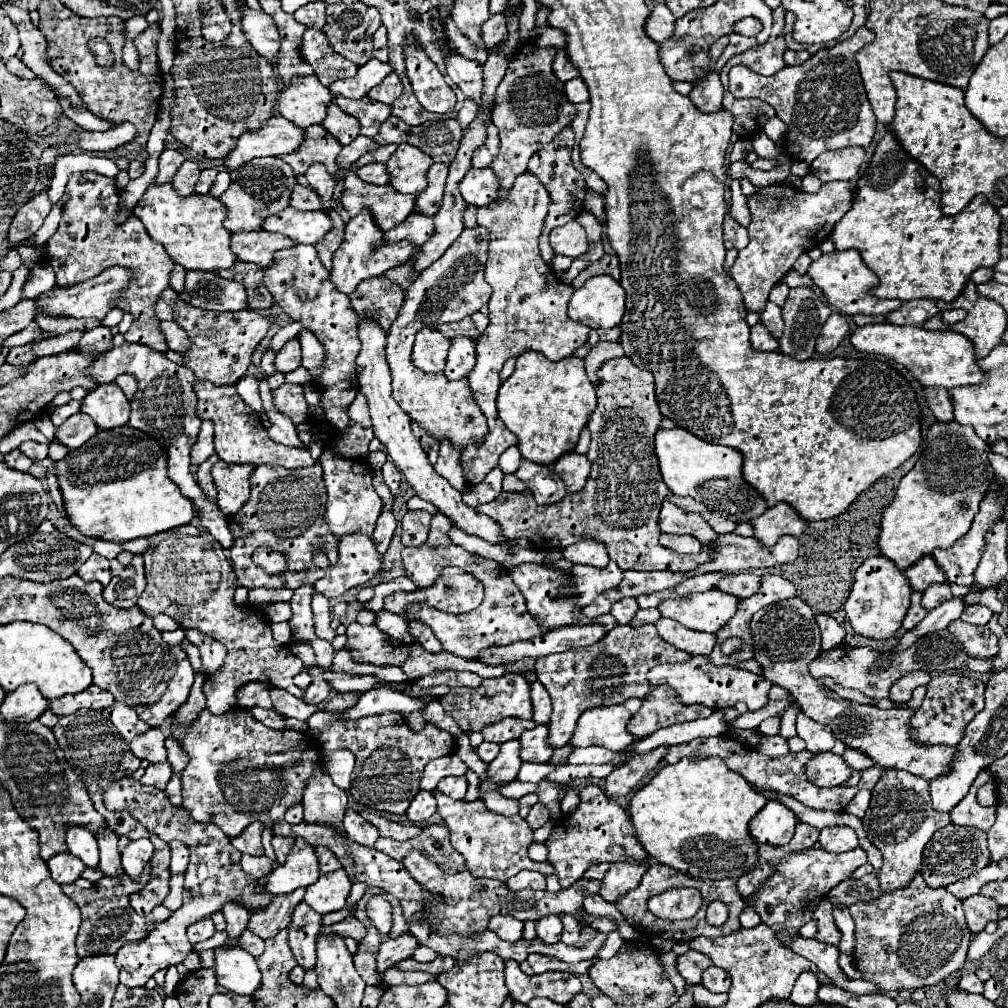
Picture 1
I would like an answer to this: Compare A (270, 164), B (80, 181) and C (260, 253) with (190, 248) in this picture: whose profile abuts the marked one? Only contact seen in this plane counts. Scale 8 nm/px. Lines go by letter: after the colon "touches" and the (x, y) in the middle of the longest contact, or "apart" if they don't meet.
A: touches (226, 216)
B: touches (151, 238)
C: touches (230, 248)

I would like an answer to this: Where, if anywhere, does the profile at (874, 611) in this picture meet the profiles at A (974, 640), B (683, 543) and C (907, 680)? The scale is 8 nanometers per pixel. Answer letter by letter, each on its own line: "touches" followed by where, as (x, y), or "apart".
A: apart
B: apart
C: apart

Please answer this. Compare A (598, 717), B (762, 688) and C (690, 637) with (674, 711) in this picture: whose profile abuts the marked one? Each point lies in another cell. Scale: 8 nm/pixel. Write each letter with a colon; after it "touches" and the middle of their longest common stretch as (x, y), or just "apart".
A: touches (627, 730)
B: touches (680, 699)
C: apart

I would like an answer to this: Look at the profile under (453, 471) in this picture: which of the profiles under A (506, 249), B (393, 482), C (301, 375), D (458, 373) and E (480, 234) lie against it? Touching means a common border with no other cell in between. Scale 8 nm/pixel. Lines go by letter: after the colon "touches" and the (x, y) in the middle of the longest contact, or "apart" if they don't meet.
A: touches (463, 470)
B: apart
C: apart
D: apart
E: touches (451, 445)

